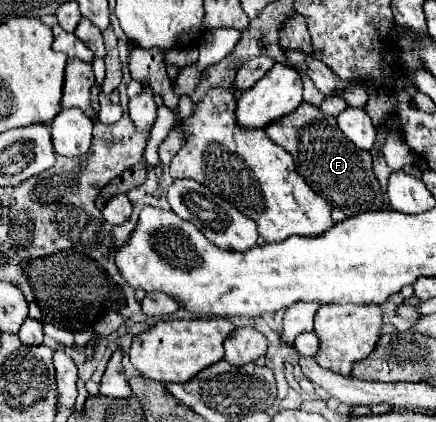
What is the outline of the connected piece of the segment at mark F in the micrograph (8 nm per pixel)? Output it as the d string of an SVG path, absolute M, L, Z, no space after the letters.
M303 102L295 112L283 116L283 120L267 124L265 132L293 156L297 172L331 208L339 208L345 216L357 216L385 206L379 182L371 170L371 154L367 150L357 150L347 138L343 138L335 118L323 114L319 106Z

